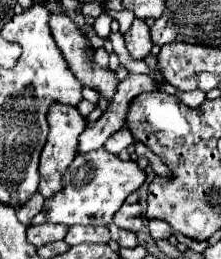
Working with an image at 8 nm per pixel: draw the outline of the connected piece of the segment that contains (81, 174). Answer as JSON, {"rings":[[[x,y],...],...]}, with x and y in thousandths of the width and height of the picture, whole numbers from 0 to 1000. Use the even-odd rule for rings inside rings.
{"rings":[[[430,575],[385,598],[348,598],[285,676],[285,730],[204,768],[195,822],[222,861],[285,869],[493,869],[511,822],[557,792],[566,761],[638,722],[656,660],[611,622],[548,622],[529,598]]]}

